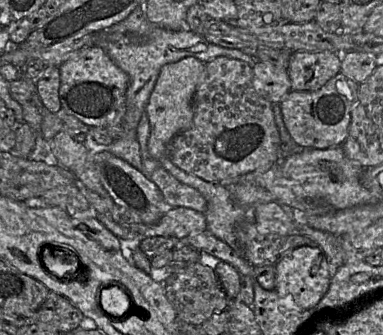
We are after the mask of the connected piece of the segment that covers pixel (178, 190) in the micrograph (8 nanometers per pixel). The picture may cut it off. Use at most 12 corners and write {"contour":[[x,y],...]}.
{"contour":[[161,165],[151,173],[170,207],[205,213],[207,202],[195,188]]}

